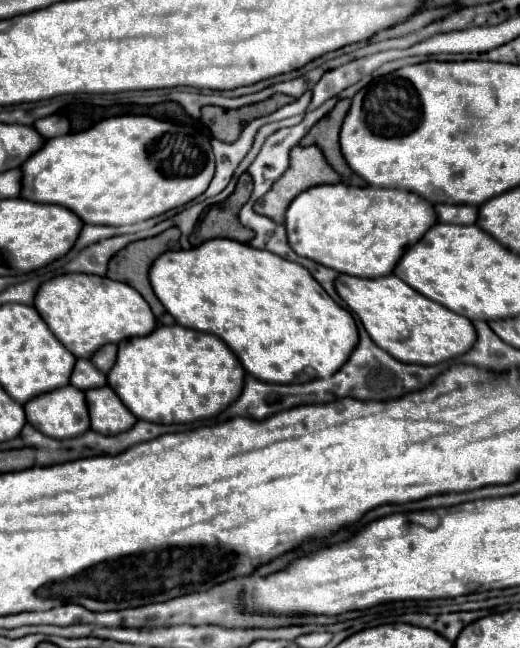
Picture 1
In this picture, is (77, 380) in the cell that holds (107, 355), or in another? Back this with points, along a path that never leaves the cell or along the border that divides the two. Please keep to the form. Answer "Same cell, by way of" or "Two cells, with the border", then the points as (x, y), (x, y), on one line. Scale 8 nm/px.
Two cells, with the border (90, 359), (94, 363), (94, 366), (96, 366), (96, 368), (100, 370), (100, 372), (107, 374)

